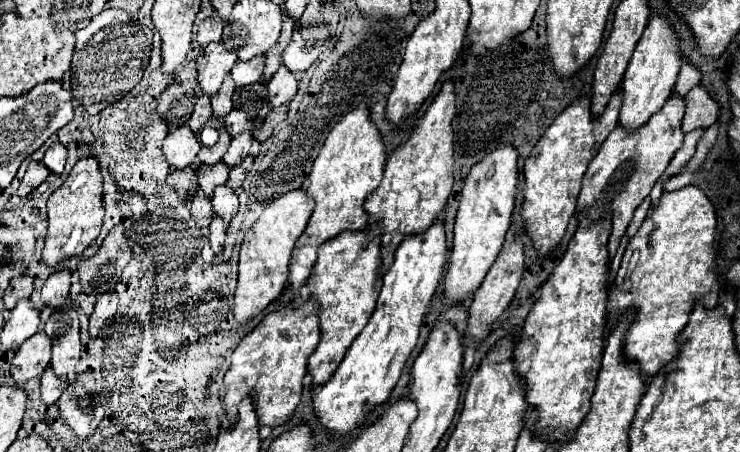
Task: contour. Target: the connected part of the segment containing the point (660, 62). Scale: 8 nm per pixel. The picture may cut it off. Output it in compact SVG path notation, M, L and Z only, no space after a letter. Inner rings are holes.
M653 15L633 51L633 57L621 83L623 105L619 113L619 125L627 131L637 131L639 127L643 127L643 123L647 123L647 119L651 119L651 115L655 115L669 99L673 85L677 81L677 73L681 69L679 45L681 41L675 35L675 31L667 25L667 21L661 15Z

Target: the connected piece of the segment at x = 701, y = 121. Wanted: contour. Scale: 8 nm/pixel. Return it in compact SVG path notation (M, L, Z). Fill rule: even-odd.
M697 85L685 97L685 117L681 129L685 133L695 129L707 129L717 121L717 115L719 115L717 103L701 85Z

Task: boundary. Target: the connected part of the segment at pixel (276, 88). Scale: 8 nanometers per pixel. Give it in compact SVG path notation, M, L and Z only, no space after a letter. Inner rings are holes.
M281 65L267 81L267 89L269 89L271 107L287 105L297 93L297 77L285 65Z

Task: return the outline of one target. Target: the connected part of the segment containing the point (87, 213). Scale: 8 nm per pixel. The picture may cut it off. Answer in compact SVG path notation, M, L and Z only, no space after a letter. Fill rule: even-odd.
M83 157L75 163L63 185L51 193L47 201L47 237L43 249L45 265L53 267L73 255L81 255L93 239L97 239L103 225L103 177L95 157Z

